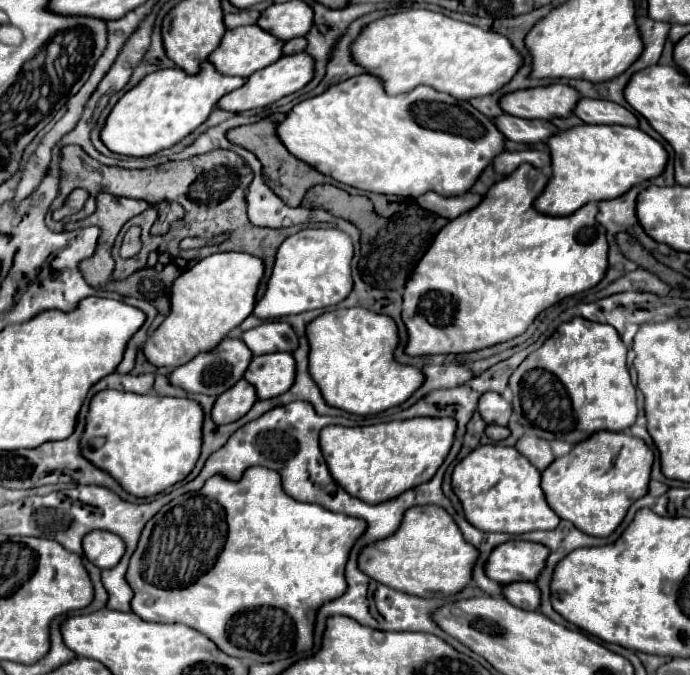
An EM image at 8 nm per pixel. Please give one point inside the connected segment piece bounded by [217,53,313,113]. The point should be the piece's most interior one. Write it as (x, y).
(289, 74)

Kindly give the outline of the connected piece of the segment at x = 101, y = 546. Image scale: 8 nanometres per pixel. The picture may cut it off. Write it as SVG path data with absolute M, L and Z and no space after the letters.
M95 529L83 537L83 551L93 565L99 565L99 569L111 569L123 557L125 543L109 531Z

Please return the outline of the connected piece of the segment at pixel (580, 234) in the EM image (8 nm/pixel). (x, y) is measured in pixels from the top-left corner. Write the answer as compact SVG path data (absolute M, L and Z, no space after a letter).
M523 163L513 173L509 173L507 177L503 177L497 183L493 183L489 187L489 191L483 195L483 199L481 199L481 203L477 207L473 207L473 209L461 213L459 217L451 219L437 233L437 237L433 239L433 243L429 245L429 249L425 251L425 255L421 257L421 261L417 263L417 267L413 269L413 273L409 275L405 291L403 291L401 319L403 319L405 327L407 327L407 347L405 347L407 355L469 353L469 351L477 351L477 349L483 349L483 347L507 341L511 337L521 335L531 325L531 321L537 317L539 311L547 309L549 305L557 303L559 299L565 299L569 295L575 295L575 293L581 293L585 289L595 287L605 277L605 271L607 271L607 249L609 249L609 245L607 245L607 239L605 239L605 229L601 229L601 225L597 223L596 218L599 213L597 203L588 203L573 214L565 217L543 215L543 213L539 213L539 211L533 209L533 201L541 195L541 191L545 189L545 185L547 185L547 177L543 173L539 173L537 169L533 169L533 165Z

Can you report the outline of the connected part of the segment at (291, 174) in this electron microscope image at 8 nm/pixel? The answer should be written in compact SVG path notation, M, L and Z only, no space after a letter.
M265 117L265 119L257 121L257 123L241 125L241 127L229 129L229 131L227 131L227 137L229 137L229 141L233 141L235 145L239 145L239 147L251 151L251 153L261 161L261 165L263 165L263 169L265 169L265 173L263 173L265 183L269 185L269 189L273 189L273 193L275 193L281 201L285 201L285 205L289 205L289 207L299 207L299 203L301 203L301 199L303 199L303 195L305 195L305 191L307 191L309 187L313 187L313 185L317 185L317 183L331 183L331 179L329 179L327 175L321 175L321 173L315 171L313 167L305 165L303 161L293 159L291 153L285 149L285 145L281 145L281 141L279 141L279 137L277 137L277 133L275 133L275 127L277 127L275 119Z

